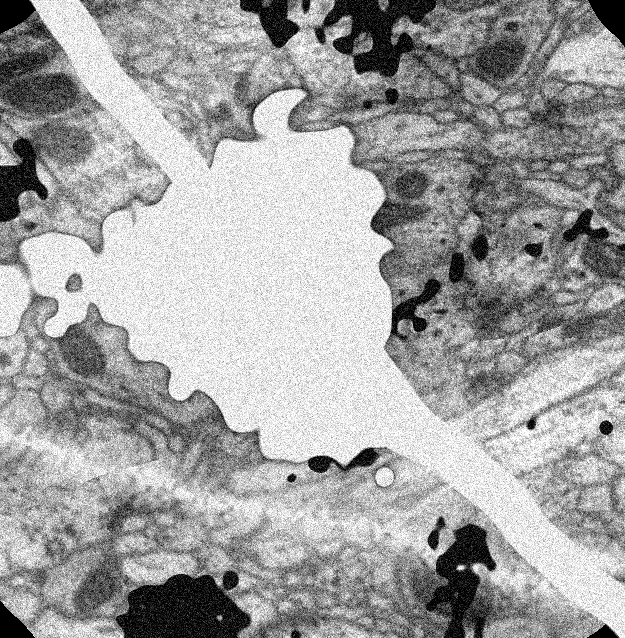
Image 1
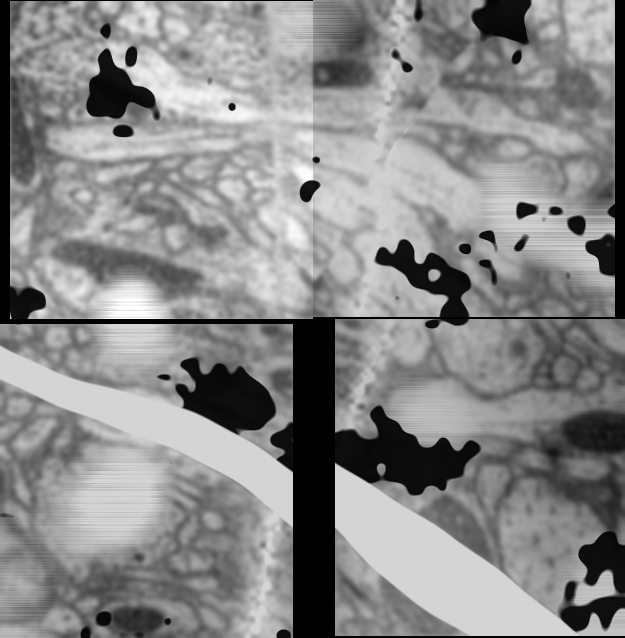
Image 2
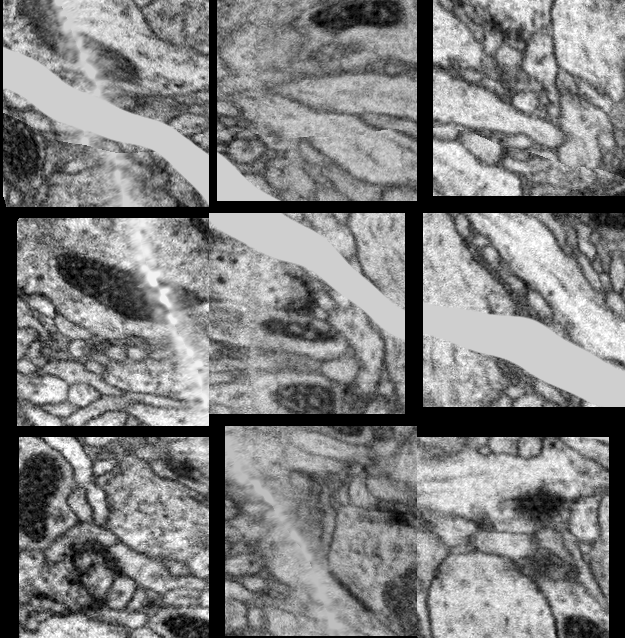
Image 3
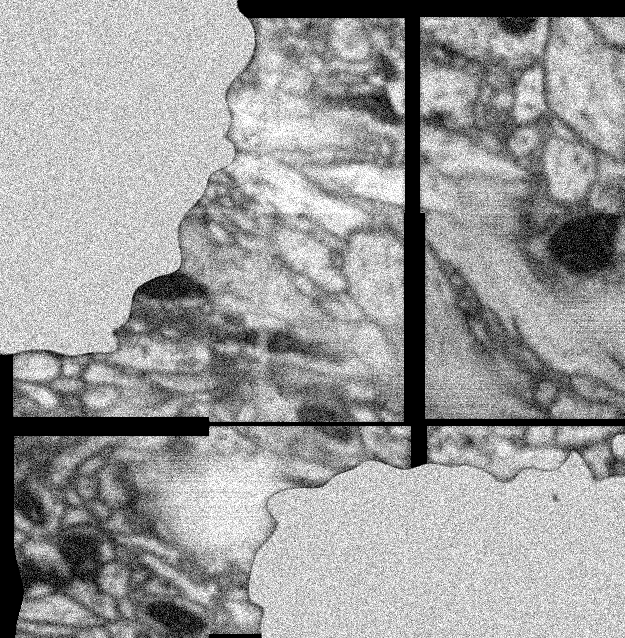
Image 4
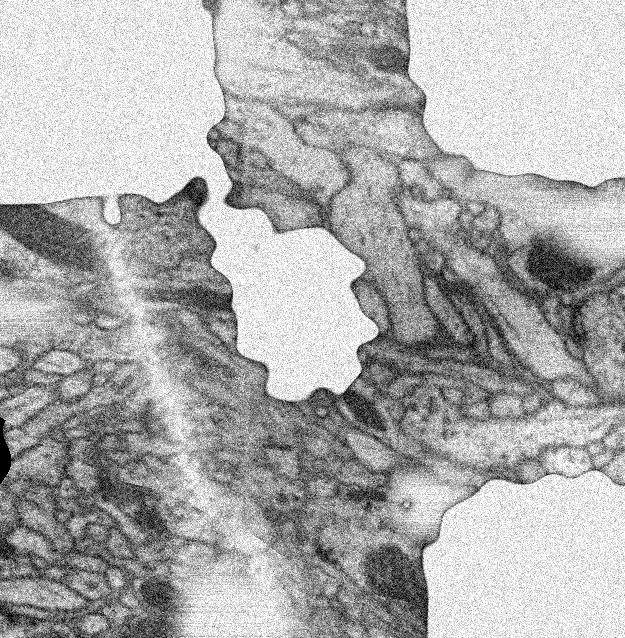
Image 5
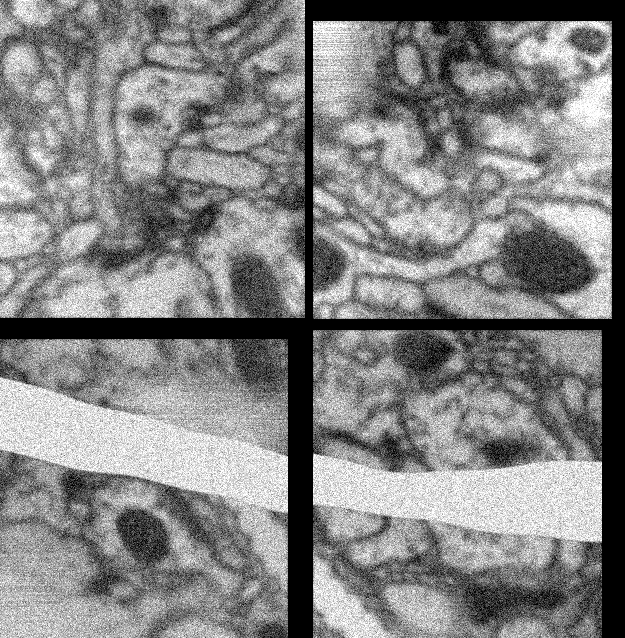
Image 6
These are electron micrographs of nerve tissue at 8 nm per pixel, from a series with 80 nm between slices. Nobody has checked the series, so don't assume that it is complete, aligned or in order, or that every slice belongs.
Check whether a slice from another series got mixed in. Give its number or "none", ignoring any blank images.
6

